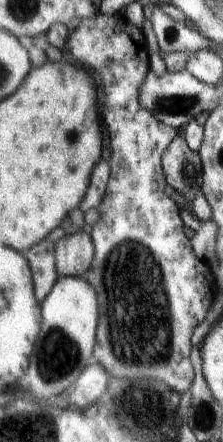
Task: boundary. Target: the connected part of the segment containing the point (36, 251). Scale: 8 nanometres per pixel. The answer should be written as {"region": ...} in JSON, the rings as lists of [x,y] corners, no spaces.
{"region":[[[45,238],[37,245],[30,247],[24,255],[30,265],[36,299],[41,303],[48,296],[50,289],[59,277],[56,273],[56,261],[54,261],[54,243]]]}

